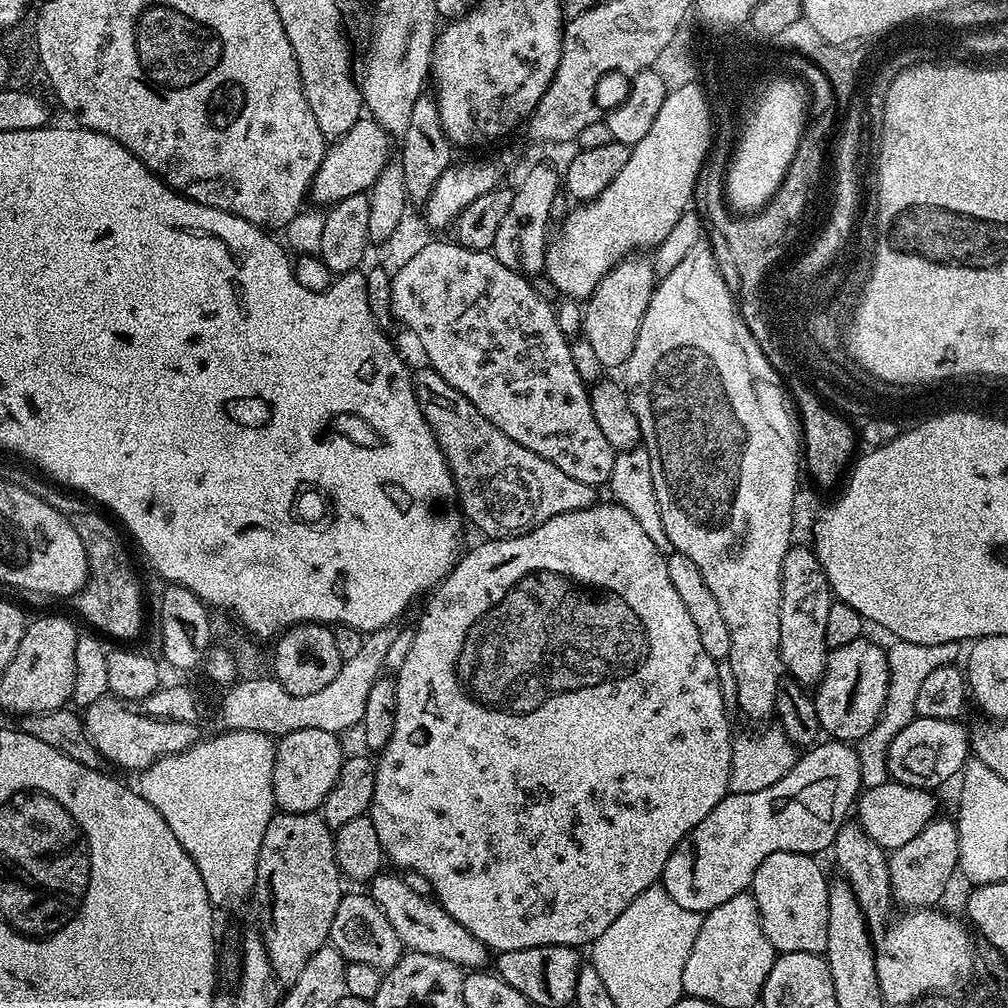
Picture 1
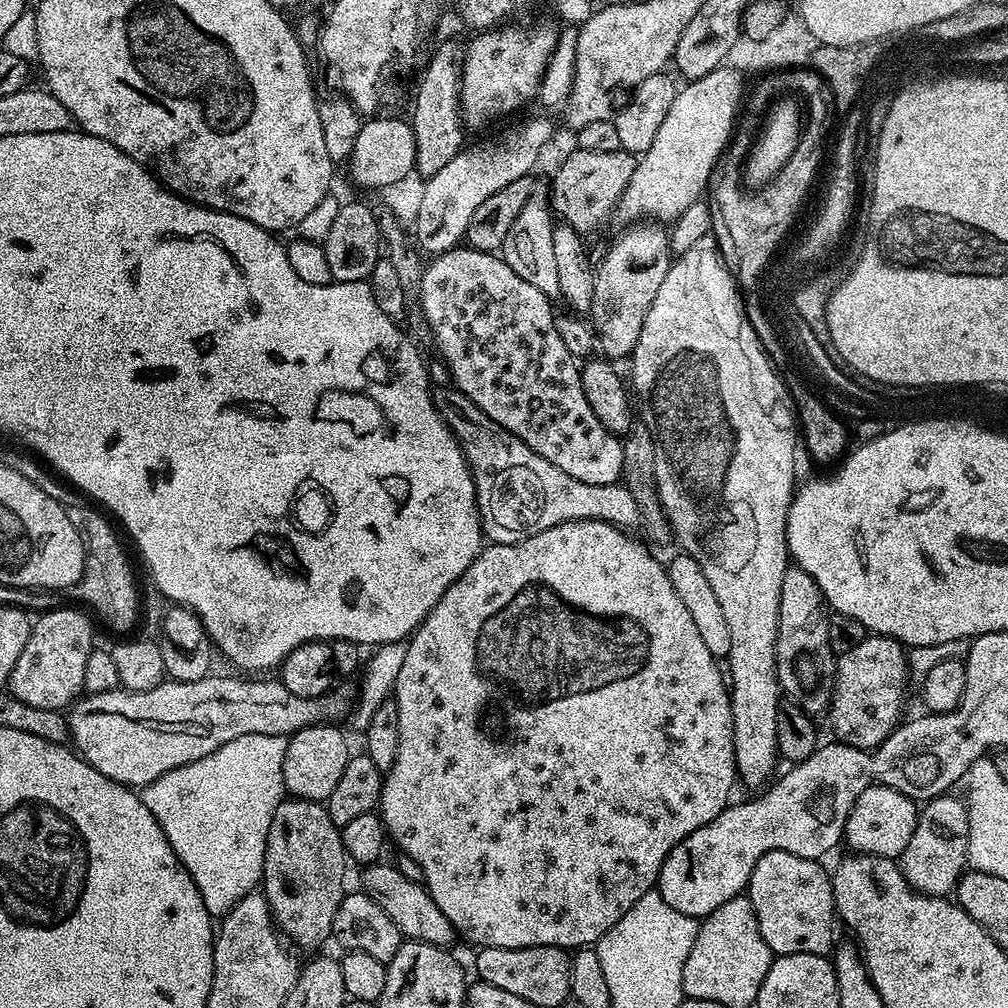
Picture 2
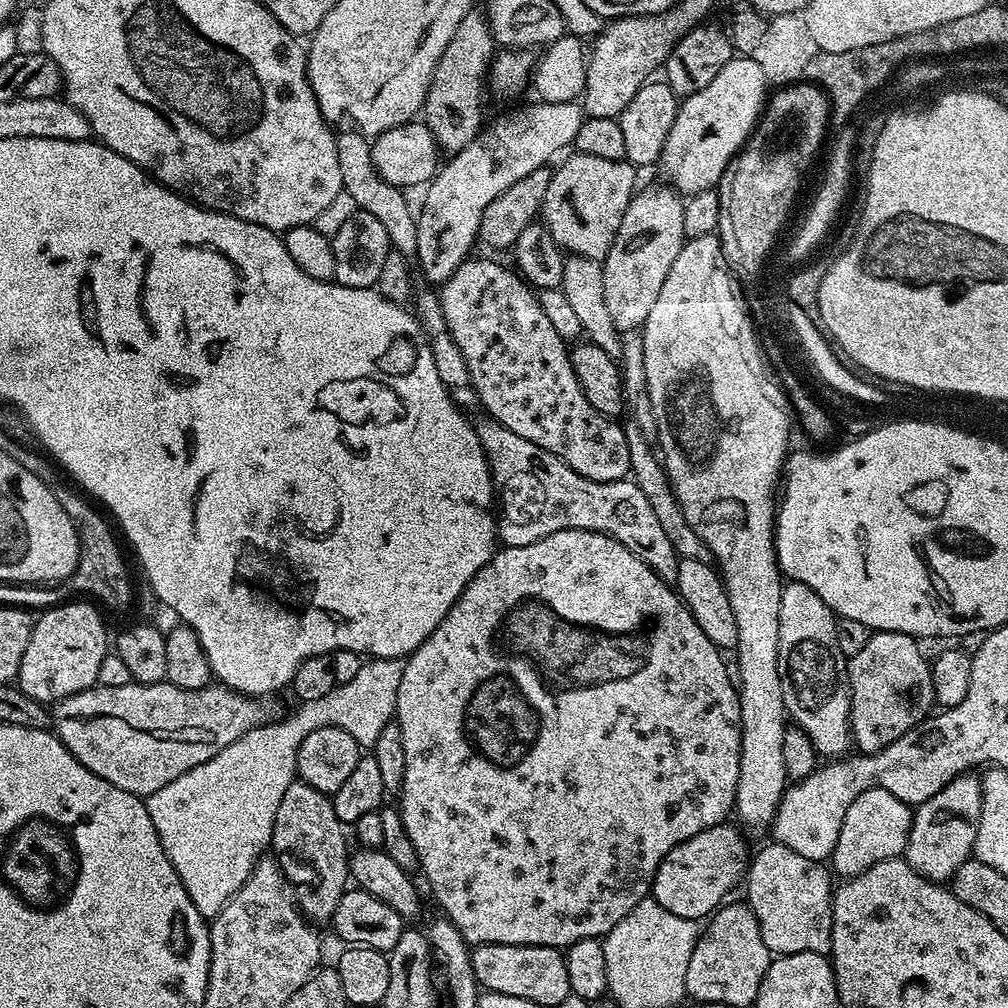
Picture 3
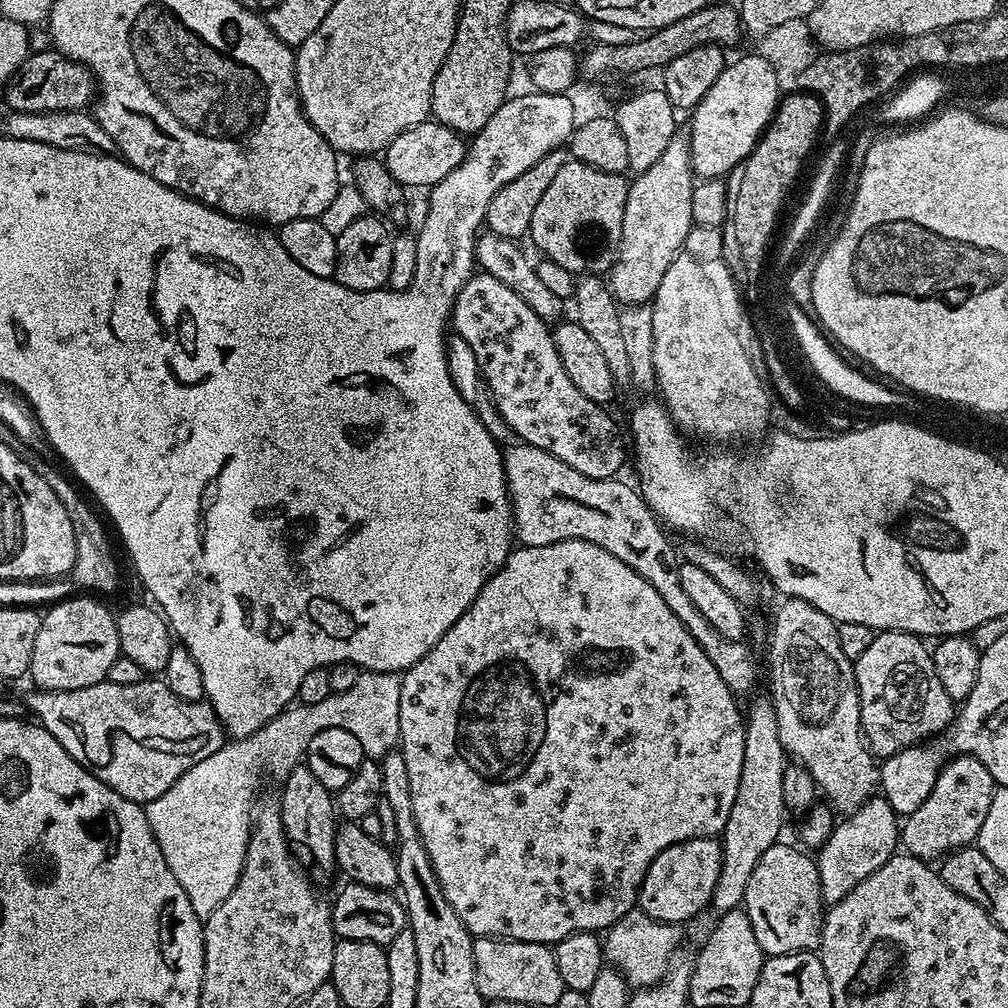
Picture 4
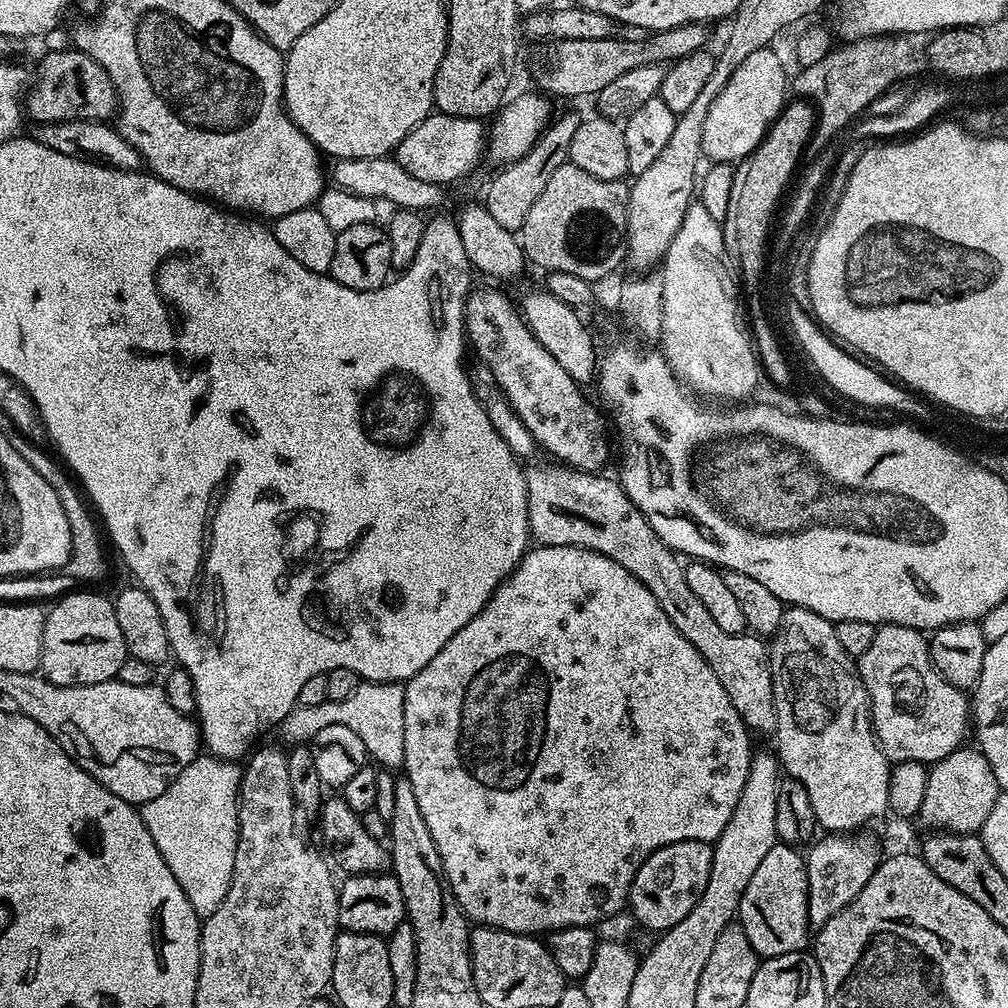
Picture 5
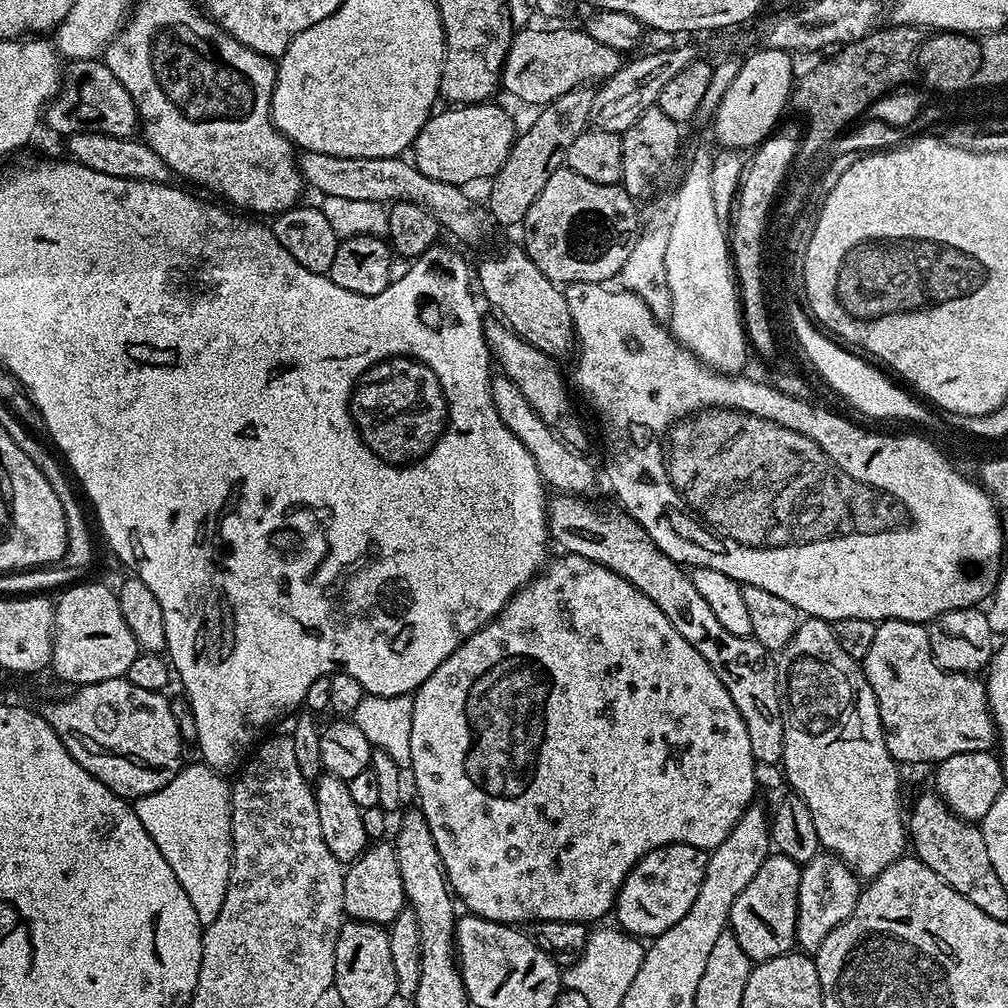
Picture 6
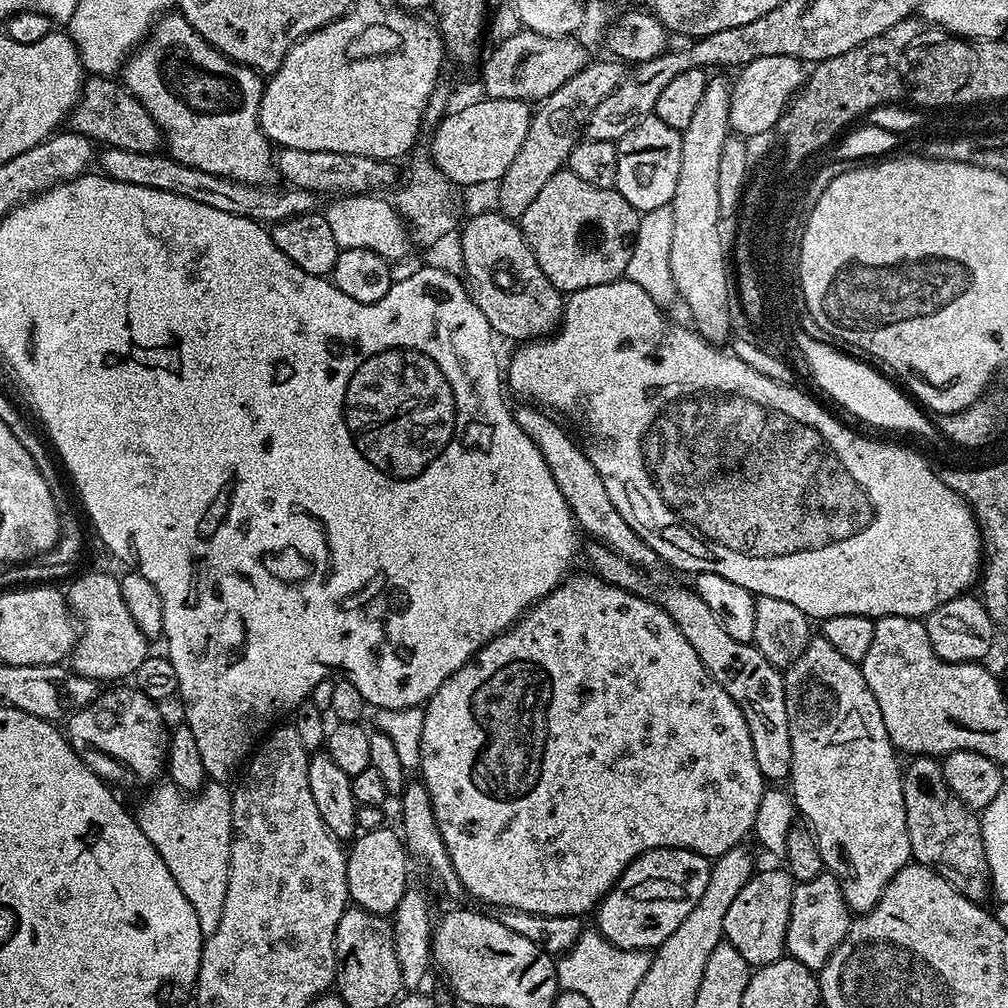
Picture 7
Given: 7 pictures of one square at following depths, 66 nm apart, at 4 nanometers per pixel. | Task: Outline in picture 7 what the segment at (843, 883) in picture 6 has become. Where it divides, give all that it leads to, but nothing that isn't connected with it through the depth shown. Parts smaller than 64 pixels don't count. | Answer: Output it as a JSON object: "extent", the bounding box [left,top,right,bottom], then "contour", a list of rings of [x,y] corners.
{"extent":[784,870,852,970],"contour":[[[824,870],[812,881],[797,883],[792,889],[790,922],[786,926],[784,946],[787,955],[802,962],[802,966],[818,970],[828,961],[842,938],[846,938],[852,921],[848,903],[842,894],[842,886],[831,872]]]}

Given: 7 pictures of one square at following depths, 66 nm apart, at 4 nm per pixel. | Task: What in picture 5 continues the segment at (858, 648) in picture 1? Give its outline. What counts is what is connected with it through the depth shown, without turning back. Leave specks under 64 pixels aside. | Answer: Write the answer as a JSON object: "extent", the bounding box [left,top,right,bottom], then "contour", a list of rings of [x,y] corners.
{"extent":[858,625,970,766],"contour":[[[879,625],[873,644],[858,658],[858,667],[872,709],[872,730],[893,765],[918,760],[931,766],[965,743],[964,735],[970,732],[969,697],[965,689],[946,682],[932,665],[928,640],[921,629]]]}

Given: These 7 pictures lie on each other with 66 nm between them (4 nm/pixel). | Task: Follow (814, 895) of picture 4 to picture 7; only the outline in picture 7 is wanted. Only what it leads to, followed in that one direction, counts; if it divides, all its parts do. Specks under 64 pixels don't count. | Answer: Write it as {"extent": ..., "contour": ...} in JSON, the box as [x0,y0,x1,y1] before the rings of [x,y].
{"extent":[724,868,794,969],"contour":[[[768,868],[765,872],[757,871],[748,879],[746,886],[738,890],[738,898],[734,898],[730,910],[726,910],[724,923],[724,940],[753,969],[766,966],[785,955],[786,926],[790,922],[790,902],[794,879],[791,873],[780,868]]]}

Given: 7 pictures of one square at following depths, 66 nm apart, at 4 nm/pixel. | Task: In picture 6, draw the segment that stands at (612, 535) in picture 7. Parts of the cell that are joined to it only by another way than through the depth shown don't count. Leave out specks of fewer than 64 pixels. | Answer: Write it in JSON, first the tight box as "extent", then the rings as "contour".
{"extent":[492,375,596,498],"contour":[[[493,375],[492,401],[494,410],[498,410],[498,418],[502,418],[502,422],[506,424],[506,430],[510,430],[510,434],[514,434],[514,438],[518,438],[518,442],[522,442],[526,450],[530,450],[534,458],[534,466],[549,489],[556,488],[552,490],[581,498],[589,495],[588,491],[596,484],[596,472],[592,469],[591,462],[584,457],[585,453],[569,446],[555,428],[546,426],[546,422],[538,418],[538,414],[530,406],[526,396],[522,394],[522,390],[514,386],[509,376]]]}

